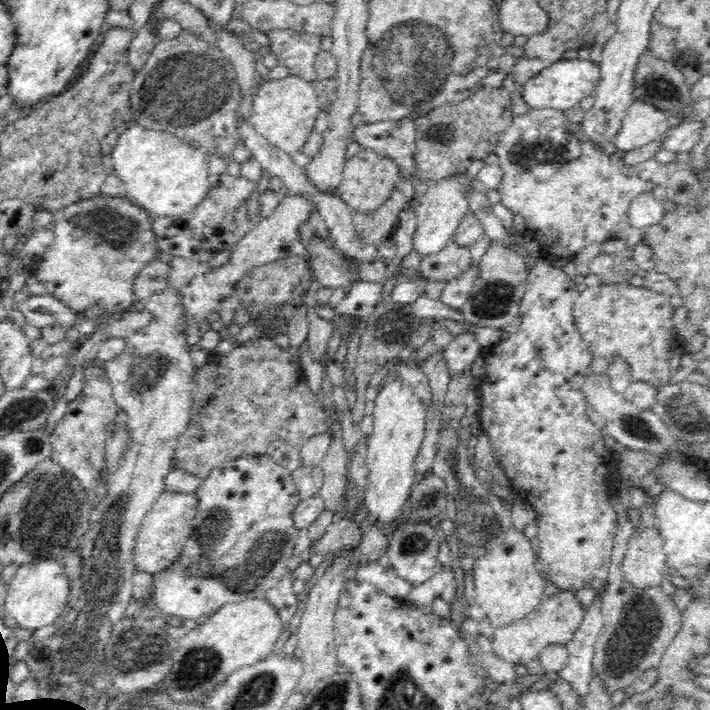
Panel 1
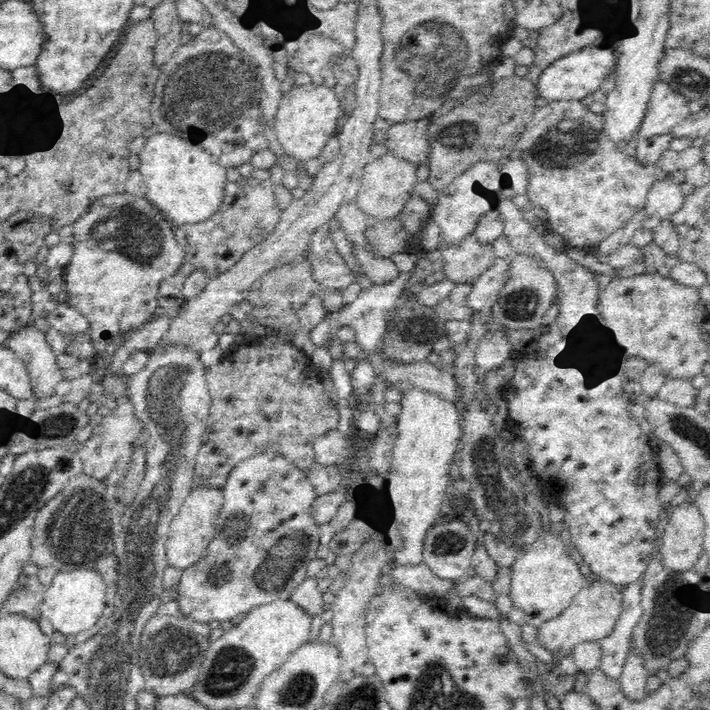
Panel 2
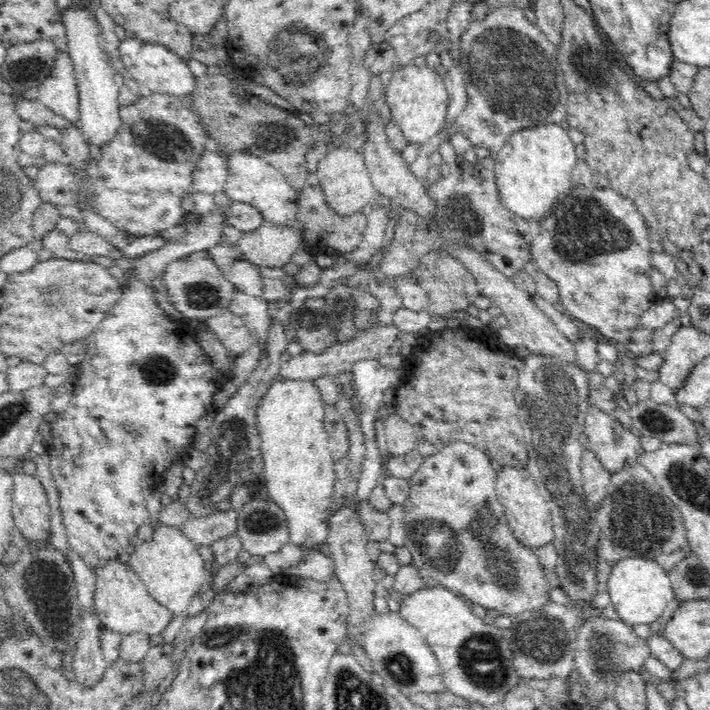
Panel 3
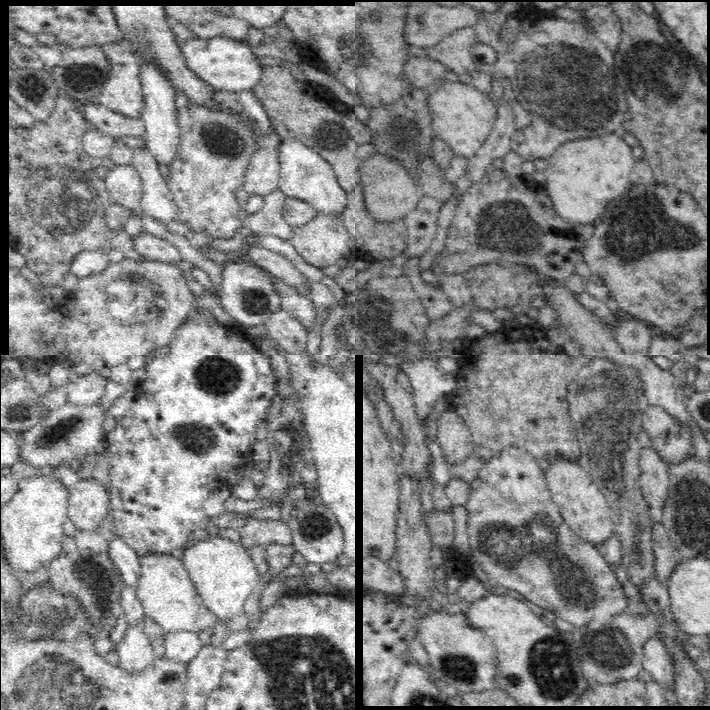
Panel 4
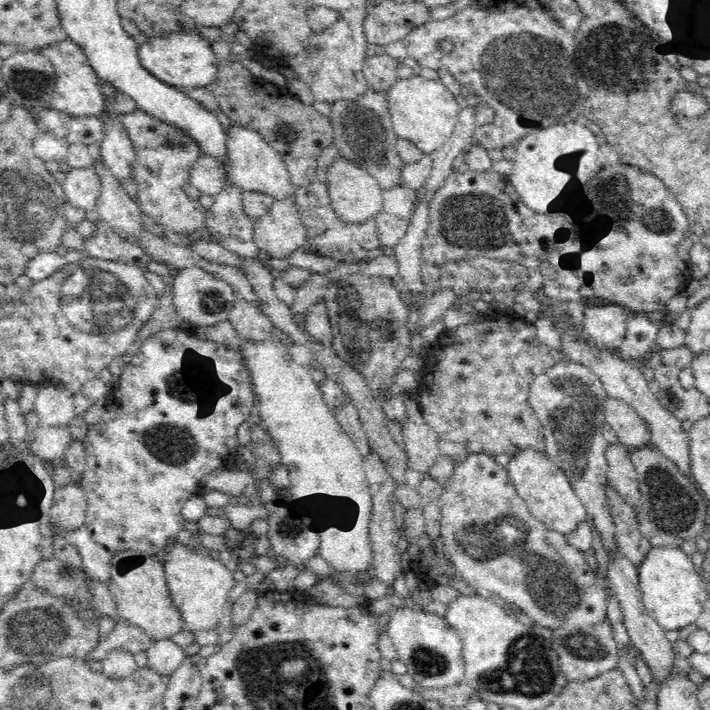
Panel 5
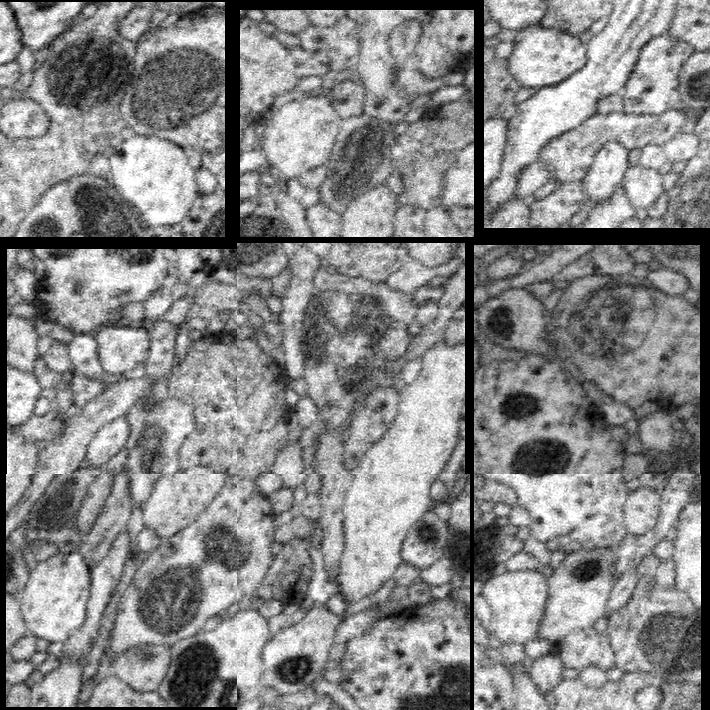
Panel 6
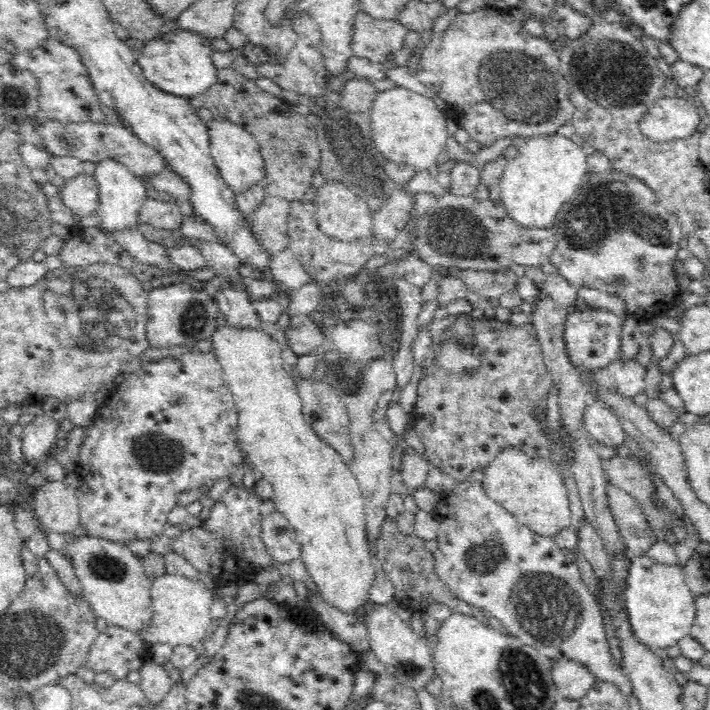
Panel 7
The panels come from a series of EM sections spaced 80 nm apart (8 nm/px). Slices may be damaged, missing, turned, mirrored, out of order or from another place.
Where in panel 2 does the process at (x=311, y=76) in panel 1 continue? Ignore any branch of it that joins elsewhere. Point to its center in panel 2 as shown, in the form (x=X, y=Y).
(x=308, y=54)

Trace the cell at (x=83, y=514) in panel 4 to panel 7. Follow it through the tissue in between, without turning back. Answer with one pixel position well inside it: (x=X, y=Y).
(x=57, y=506)

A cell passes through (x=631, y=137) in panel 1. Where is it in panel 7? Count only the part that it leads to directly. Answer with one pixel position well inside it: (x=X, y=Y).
(x=67, y=94)

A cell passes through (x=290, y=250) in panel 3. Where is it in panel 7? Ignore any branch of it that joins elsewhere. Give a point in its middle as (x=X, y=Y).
(x=270, y=225)

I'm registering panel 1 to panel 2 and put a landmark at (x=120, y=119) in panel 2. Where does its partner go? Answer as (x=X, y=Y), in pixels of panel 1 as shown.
(x=95, y=117)

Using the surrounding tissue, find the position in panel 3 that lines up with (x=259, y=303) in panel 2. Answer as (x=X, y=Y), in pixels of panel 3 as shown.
(x=463, y=294)

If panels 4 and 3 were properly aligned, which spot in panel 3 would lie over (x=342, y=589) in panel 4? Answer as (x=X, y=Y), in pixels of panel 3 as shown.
(x=284, y=578)

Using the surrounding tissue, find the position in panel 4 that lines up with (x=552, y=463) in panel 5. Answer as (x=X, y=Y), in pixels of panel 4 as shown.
(x=585, y=469)

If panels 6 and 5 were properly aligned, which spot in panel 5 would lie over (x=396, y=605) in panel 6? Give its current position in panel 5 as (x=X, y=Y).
(x=321, y=594)

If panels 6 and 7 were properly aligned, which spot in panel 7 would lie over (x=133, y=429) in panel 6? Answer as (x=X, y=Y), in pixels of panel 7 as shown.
(x=583, y=417)

